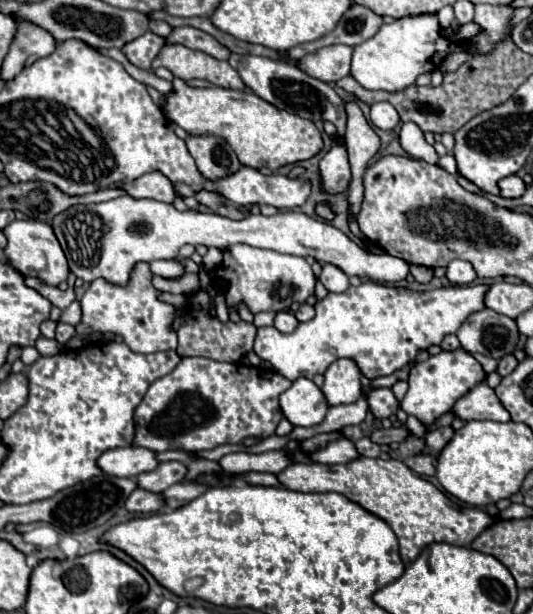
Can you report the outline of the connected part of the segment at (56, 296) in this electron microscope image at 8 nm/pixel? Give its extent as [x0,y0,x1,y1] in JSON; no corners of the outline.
[23,273,77,308]

